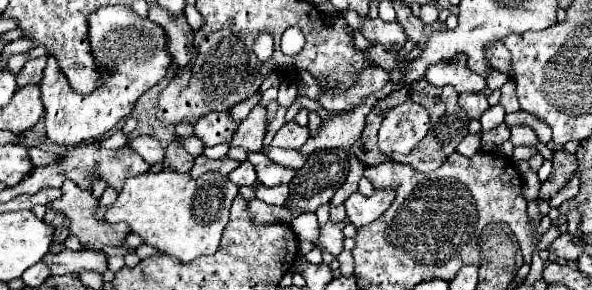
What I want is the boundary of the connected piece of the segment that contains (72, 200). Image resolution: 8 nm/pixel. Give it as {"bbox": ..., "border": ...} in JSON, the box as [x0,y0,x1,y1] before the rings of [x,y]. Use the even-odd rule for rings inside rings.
{"bbox":[52,182,130,250],"border":[[[66,182],[62,186],[62,198],[52,202],[56,212],[62,212],[70,218],[70,232],[78,236],[84,248],[102,250],[104,246],[122,246],[130,228],[126,224],[108,224],[96,220],[94,214],[98,210],[98,198],[90,190],[82,190],[74,182]]]}

